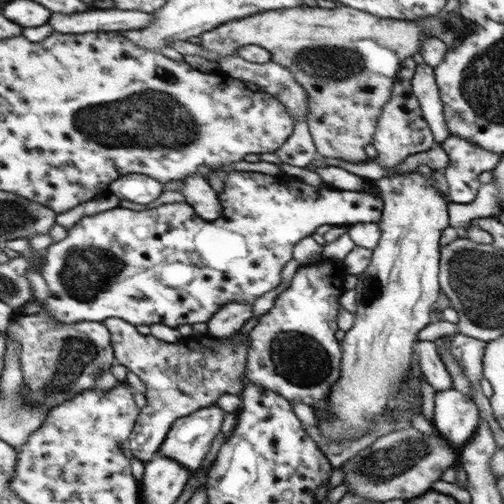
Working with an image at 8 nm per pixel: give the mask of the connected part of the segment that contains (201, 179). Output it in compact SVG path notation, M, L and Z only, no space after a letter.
M198 172L181 180L179 192L186 198L188 207L199 216L211 221L223 215L223 208L216 191L210 187L208 179Z

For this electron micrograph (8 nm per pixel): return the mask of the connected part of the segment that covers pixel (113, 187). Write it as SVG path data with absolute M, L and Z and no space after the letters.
M128 174L109 185L109 194L117 196L121 201L135 202L136 204L150 204L162 194L163 182L158 182L144 174Z

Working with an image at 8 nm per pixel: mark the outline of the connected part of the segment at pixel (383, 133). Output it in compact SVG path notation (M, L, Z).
M412 57L405 58L398 69L396 82L392 85L392 94L389 101L382 107L382 112L377 120L376 130L373 134L372 144L378 152L374 159L388 172L402 163L411 155L418 152L426 152L432 146L438 146L429 124L424 120L420 103L417 96L413 94L411 80L413 79L417 64Z

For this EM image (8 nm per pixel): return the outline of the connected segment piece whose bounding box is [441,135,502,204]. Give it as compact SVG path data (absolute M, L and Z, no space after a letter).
M452 135L443 140L441 147L450 157L450 164L445 171L450 202L472 202L481 185L478 176L498 166L502 155L484 150L459 136Z

